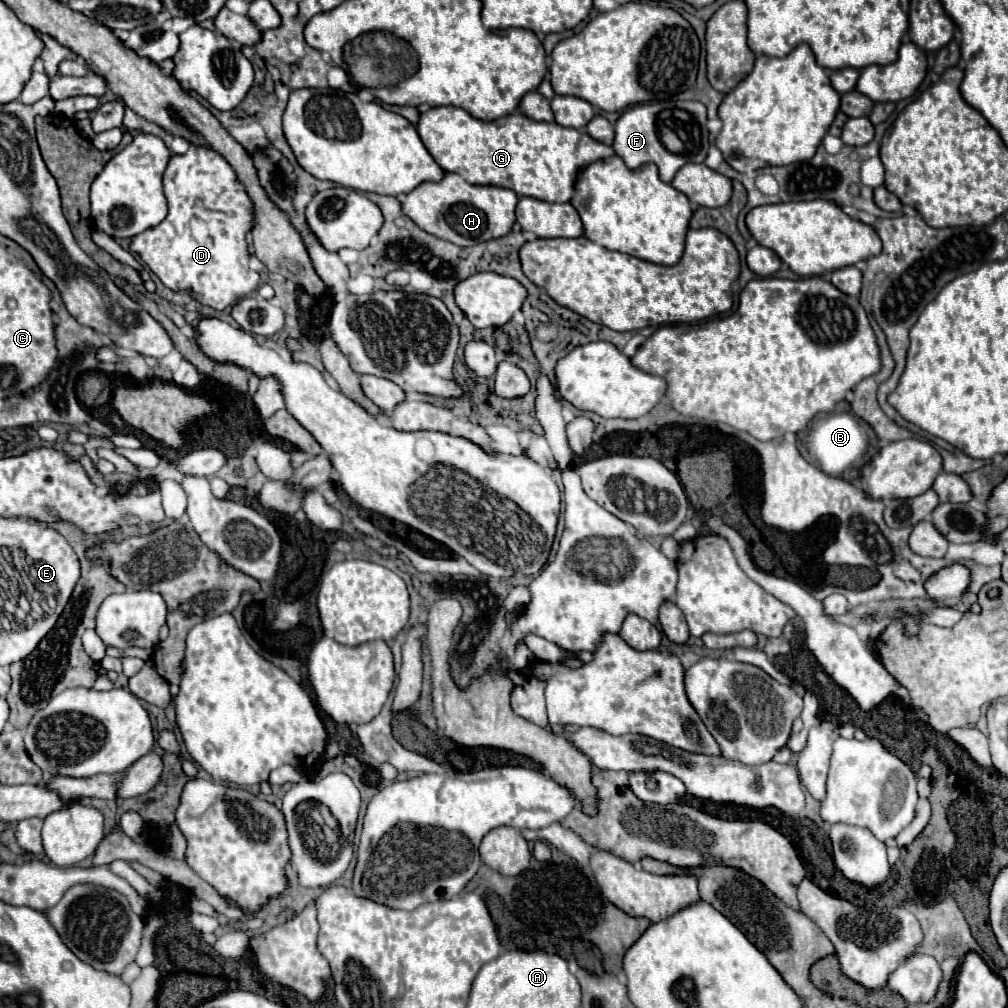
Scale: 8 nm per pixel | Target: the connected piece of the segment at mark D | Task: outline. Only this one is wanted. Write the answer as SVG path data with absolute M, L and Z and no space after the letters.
M191 146L187 154L183 154L183 156L173 156L173 158L169 160L169 166L167 166L165 176L163 176L163 188L165 188L165 196L167 196L167 202L169 202L169 214L167 214L167 218L165 218L159 226L149 228L149 230L137 234L137 236L131 240L131 252L133 252L135 256L139 256L139 260L141 260L167 288L171 288L171 290L175 290L175 292L187 292L187 294L191 294L191 298L195 298L195 300L197 300L199 304L203 304L203 306L211 306L211 308L215 308L215 310L225 310L227 306L233 306L233 304L237 304L241 298L249 296L249 294L259 286L259 280L261 280L261 276L259 276L255 270L249 268L249 258L251 258L251 256L249 256L249 252L247 252L247 238L245 238L245 234L249 232L249 226L253 224L253 214L249 214L251 202L249 202L249 196L245 194L245 190L241 190L241 186L237 186L237 178L233 178L233 170L229 170L229 164L225 162L225 158L221 158L219 154L213 154L213 150L205 150L203 146Z

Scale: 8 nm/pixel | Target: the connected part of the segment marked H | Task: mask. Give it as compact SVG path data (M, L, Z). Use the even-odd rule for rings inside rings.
M447 172L441 182L423 182L413 192L409 192L403 200L403 212L425 232L441 240L453 242L457 246L475 246L511 232L515 224L517 202L519 196L513 190L469 184L459 174Z

